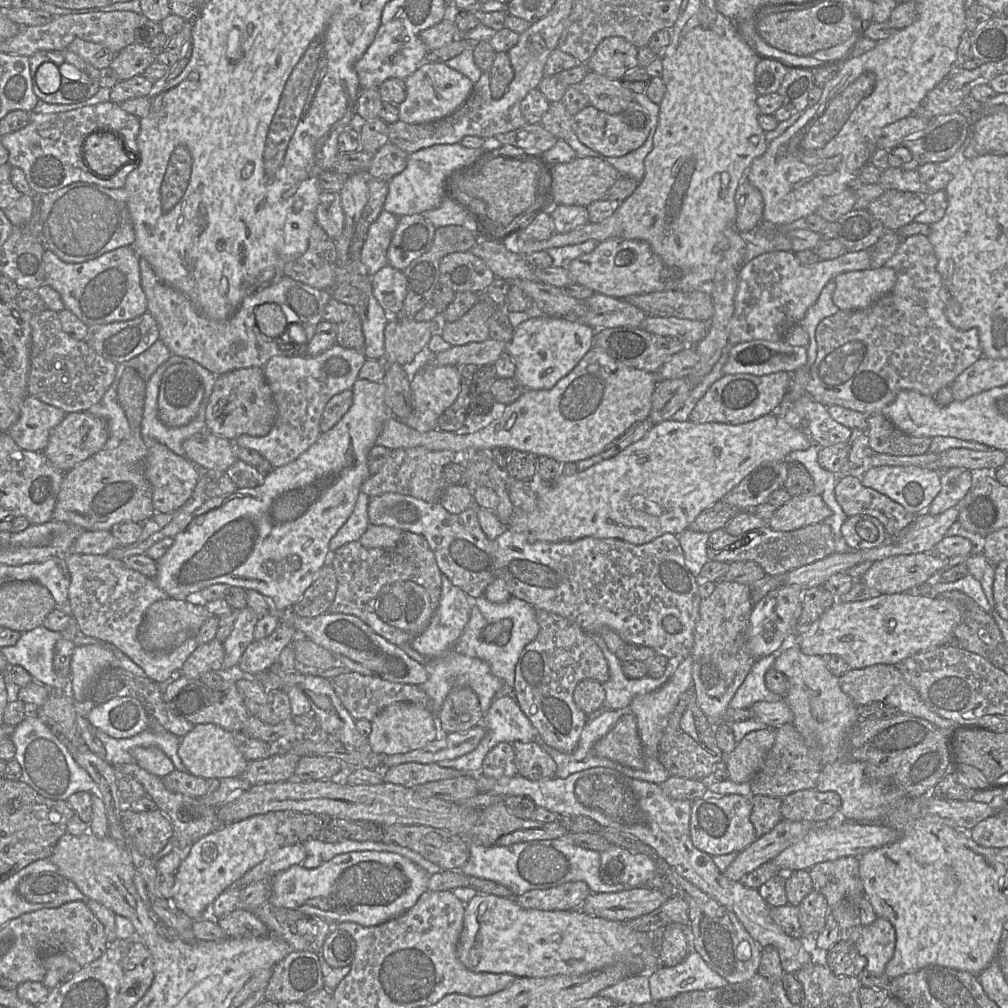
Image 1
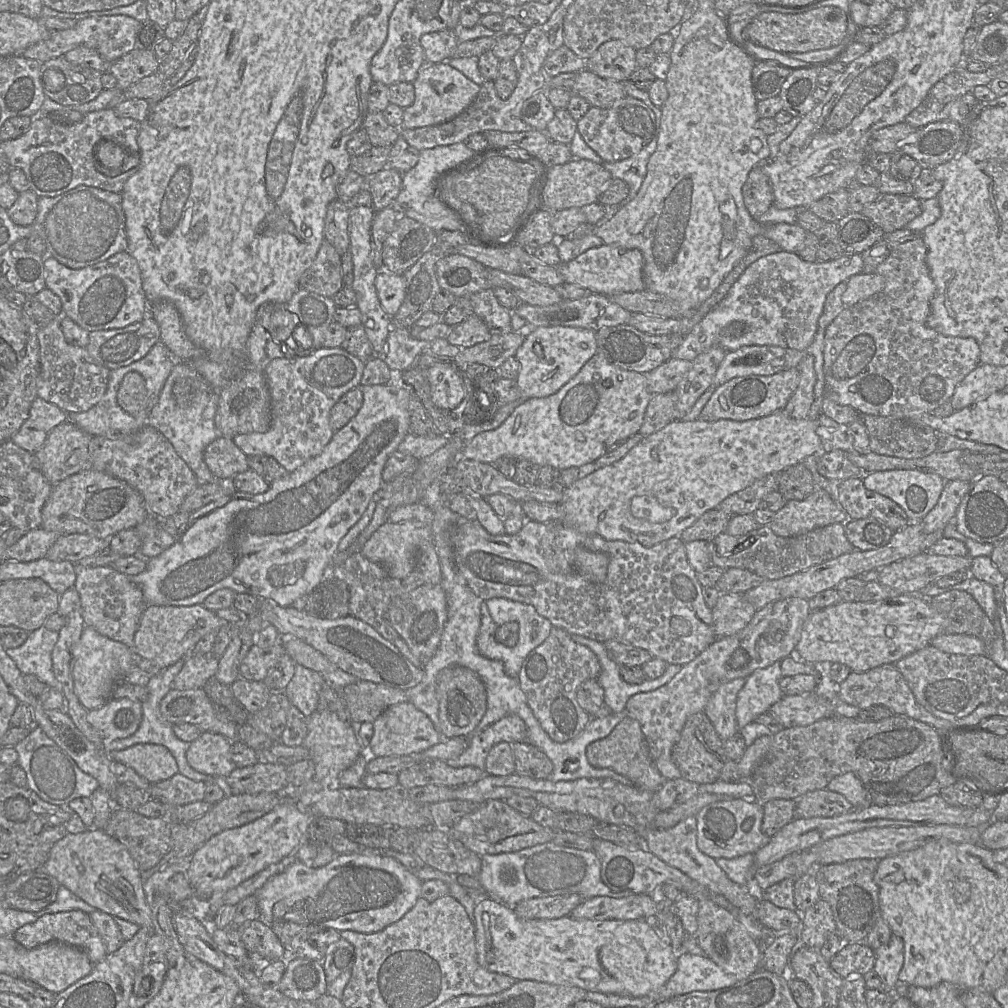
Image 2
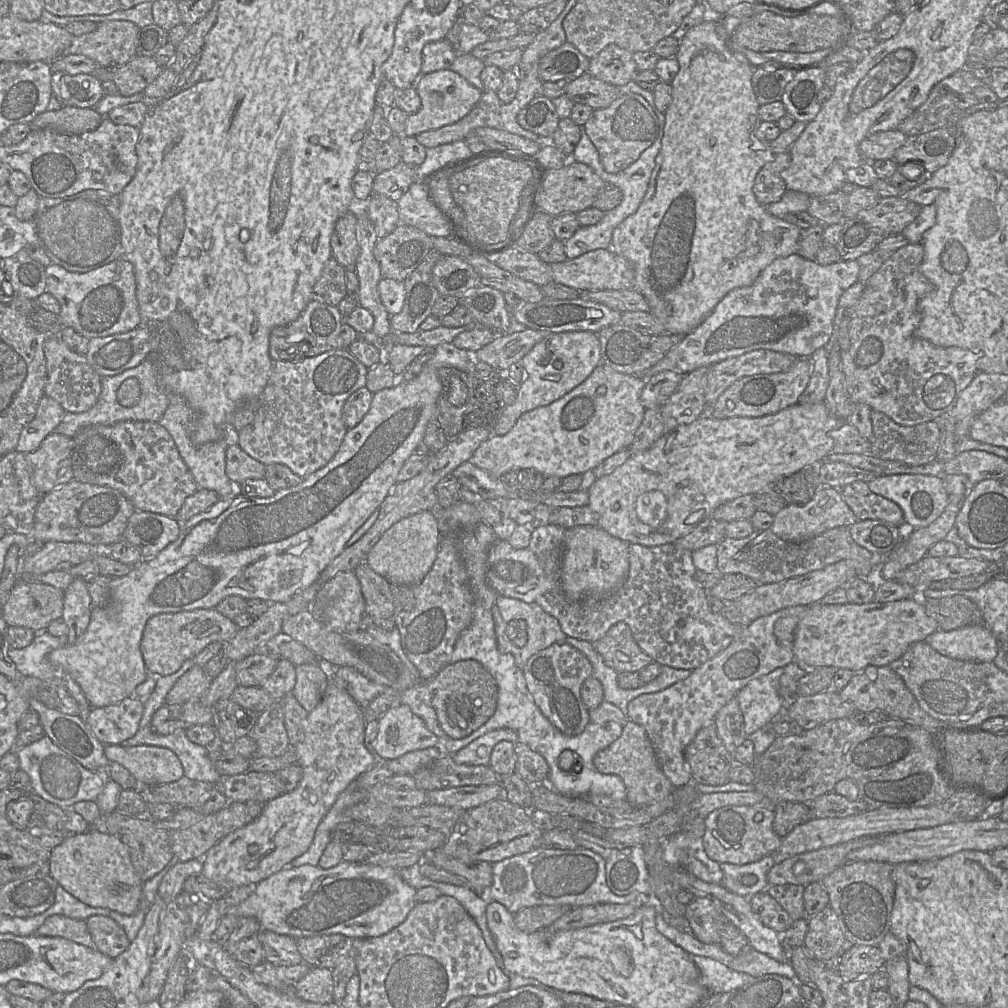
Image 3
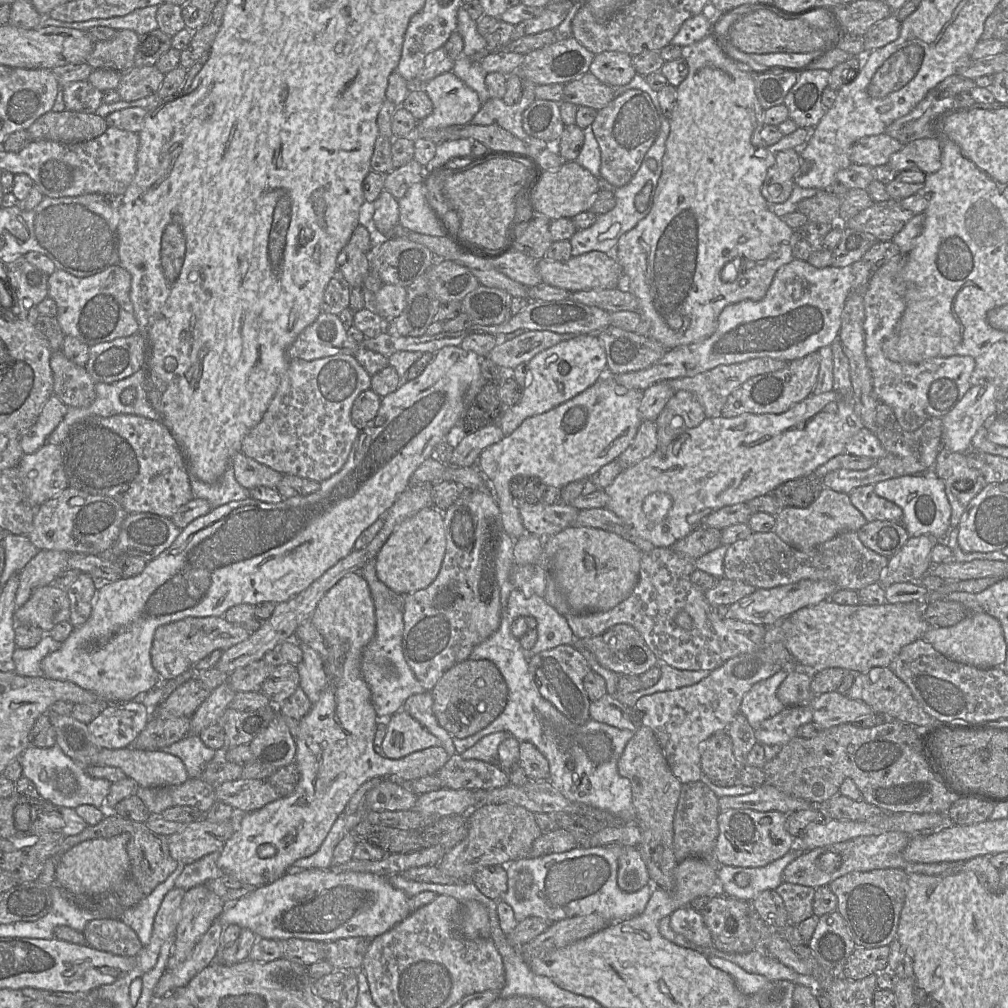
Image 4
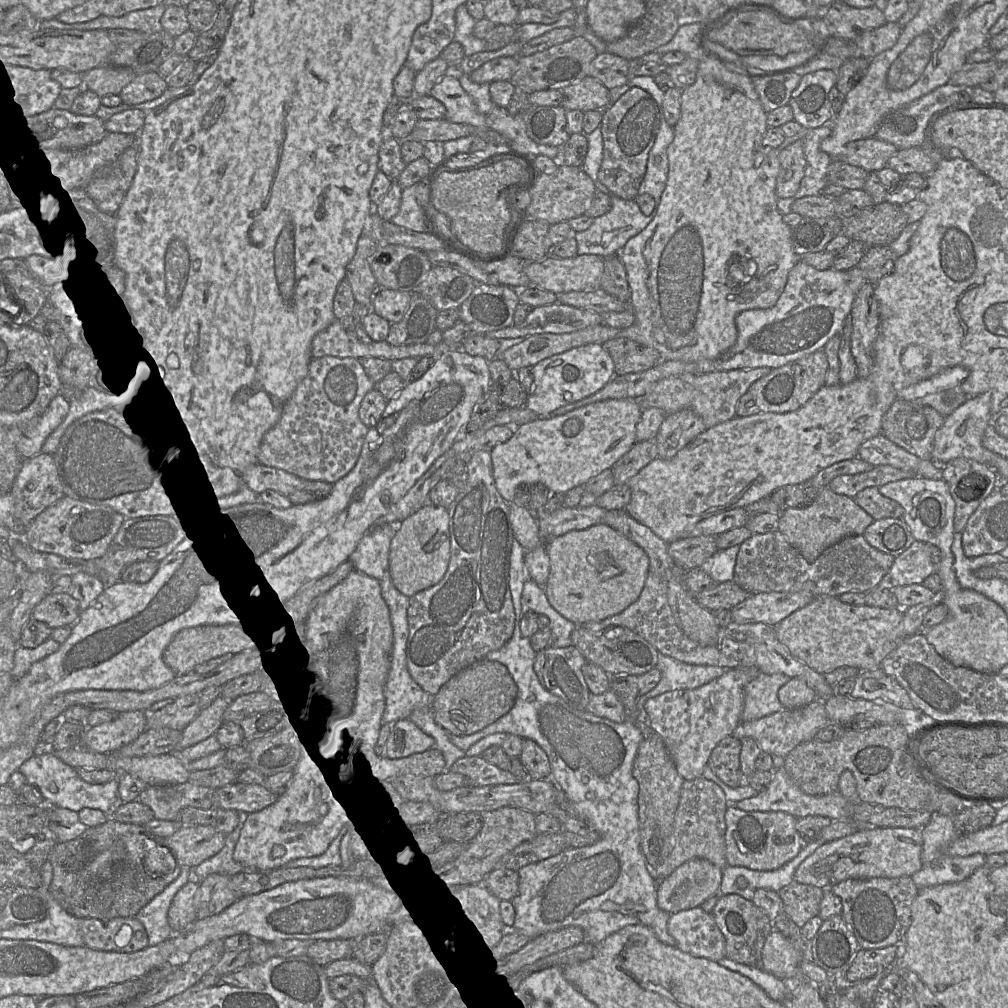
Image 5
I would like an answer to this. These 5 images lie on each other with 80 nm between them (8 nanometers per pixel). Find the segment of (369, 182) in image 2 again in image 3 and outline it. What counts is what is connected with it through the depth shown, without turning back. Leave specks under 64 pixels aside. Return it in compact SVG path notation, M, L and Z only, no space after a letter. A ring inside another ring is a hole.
M400 162L374 176L373 195L383 195L398 201L416 181L416 167Z

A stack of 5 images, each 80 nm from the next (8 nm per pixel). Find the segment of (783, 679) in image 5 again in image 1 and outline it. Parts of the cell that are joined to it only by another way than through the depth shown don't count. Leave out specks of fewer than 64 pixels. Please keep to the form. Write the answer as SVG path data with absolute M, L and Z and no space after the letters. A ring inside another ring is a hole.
M771 654L755 661L744 682L731 699L730 707L749 709L757 702L776 702L782 698L771 692L765 684L765 674L774 667L775 657L776 654Z

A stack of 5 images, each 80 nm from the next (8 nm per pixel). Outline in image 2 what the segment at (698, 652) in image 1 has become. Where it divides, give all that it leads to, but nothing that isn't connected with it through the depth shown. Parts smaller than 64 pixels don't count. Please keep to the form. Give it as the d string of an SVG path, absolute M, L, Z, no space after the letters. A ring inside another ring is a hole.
M721 593L711 610L717 638L729 637L742 631L756 612L744 594L728 593ZM736 678L722 684L710 697L703 713L713 724L722 741L739 732L736 719L736 700L746 678Z

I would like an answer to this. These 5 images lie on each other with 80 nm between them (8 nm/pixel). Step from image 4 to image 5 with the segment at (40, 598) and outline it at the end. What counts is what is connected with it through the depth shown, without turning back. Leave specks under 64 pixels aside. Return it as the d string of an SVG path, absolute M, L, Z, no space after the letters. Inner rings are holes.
M49 593L33 609L32 619L44 622L55 629L73 625L80 613L78 601L69 593Z

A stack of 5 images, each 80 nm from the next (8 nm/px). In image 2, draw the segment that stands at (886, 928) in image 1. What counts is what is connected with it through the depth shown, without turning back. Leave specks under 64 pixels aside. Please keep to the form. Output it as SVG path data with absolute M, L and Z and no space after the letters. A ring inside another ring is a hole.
M892 932L888 944L874 950L875 952L875 971L882 981L882 989L897 996L897 985L899 974L904 963L904 948L902 939Z

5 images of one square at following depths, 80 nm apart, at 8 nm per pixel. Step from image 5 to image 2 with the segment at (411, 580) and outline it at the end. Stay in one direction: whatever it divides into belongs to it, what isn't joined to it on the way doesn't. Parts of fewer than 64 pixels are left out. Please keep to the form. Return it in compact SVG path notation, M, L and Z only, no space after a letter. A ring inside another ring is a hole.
M419 521L385 522L363 545L361 553L382 565L396 579L406 578L414 569L421 540L431 537L431 527Z

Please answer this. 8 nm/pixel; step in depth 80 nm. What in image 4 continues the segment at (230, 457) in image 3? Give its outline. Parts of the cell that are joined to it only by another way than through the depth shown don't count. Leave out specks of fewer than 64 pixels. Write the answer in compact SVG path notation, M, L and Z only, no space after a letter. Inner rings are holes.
M242 451L232 458L231 466L236 481L248 490L258 486L276 488L283 477L280 472L253 460Z

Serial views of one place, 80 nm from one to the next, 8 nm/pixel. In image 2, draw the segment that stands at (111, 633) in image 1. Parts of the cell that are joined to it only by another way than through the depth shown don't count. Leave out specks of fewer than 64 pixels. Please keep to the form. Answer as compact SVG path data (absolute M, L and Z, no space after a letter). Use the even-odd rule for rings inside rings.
M74 564L74 587L80 596L85 627L91 627L101 635L125 644L133 653L134 663L151 676L160 673L163 670L161 667L135 651L134 636L140 625L142 613L148 605L141 588L131 579L132 576L118 572L110 566L87 567Z

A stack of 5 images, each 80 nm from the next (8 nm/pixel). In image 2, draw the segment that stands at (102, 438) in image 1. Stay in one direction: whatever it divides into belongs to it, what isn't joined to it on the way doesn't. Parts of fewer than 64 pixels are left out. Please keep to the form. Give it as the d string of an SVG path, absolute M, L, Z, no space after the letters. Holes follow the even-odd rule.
M68 420L50 431L34 455L39 469L52 486L82 470L91 469L89 445L92 438Z

